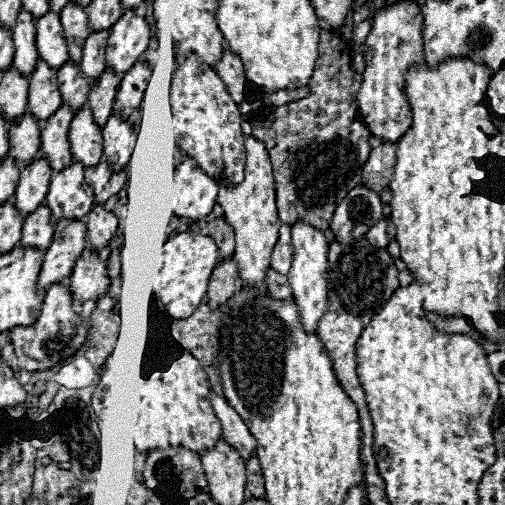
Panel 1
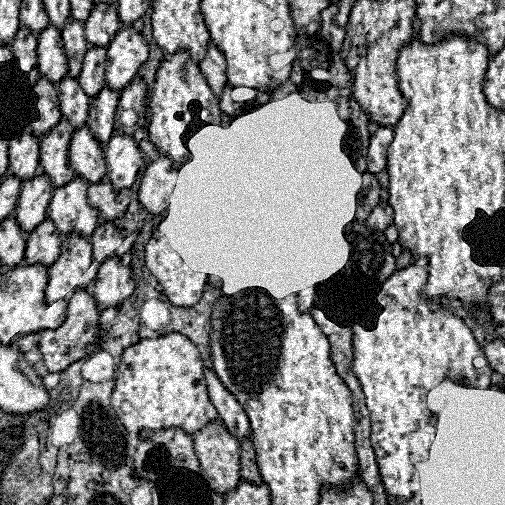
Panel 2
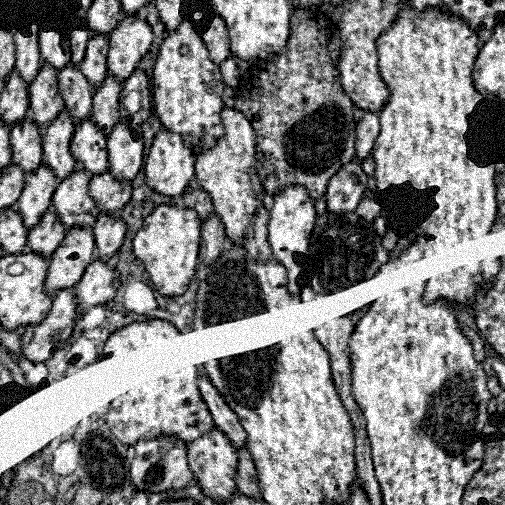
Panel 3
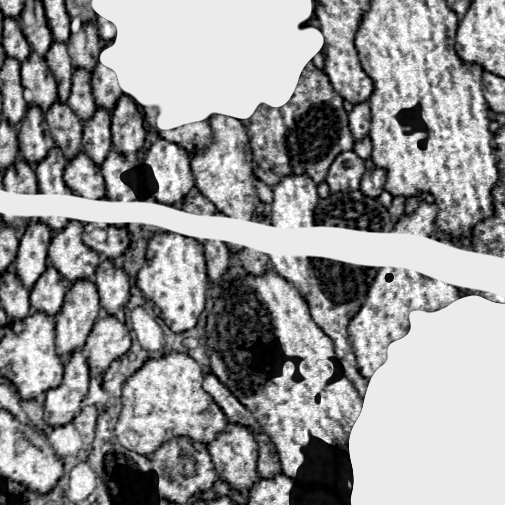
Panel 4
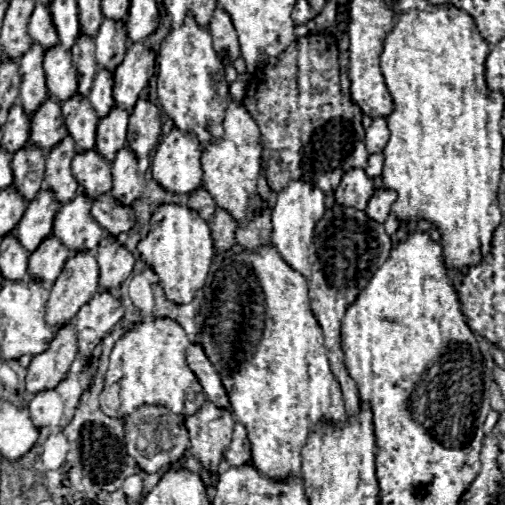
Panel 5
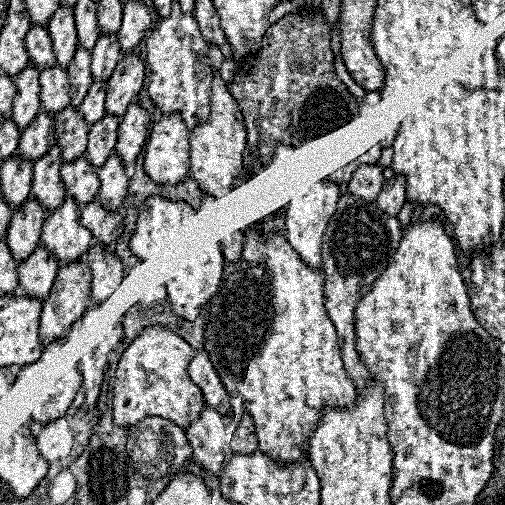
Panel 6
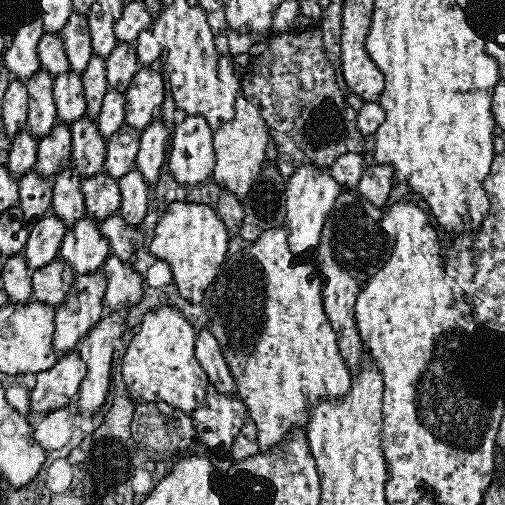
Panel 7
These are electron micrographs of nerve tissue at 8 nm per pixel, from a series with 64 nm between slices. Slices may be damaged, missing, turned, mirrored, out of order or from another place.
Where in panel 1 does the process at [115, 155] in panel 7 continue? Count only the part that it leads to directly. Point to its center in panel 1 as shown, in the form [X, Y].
[104, 92]

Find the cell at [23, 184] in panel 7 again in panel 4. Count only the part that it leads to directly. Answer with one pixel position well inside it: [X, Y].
[20, 187]

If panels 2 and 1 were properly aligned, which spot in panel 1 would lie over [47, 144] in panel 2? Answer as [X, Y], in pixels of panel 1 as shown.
[47, 136]

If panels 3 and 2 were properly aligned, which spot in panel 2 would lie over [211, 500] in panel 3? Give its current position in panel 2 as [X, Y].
[215, 484]

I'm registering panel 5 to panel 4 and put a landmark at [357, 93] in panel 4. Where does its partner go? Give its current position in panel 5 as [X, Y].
[376, 114]

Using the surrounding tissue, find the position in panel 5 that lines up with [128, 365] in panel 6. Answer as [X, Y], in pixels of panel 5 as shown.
[125, 348]

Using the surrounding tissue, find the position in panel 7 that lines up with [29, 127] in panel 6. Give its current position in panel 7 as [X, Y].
[46, 129]

